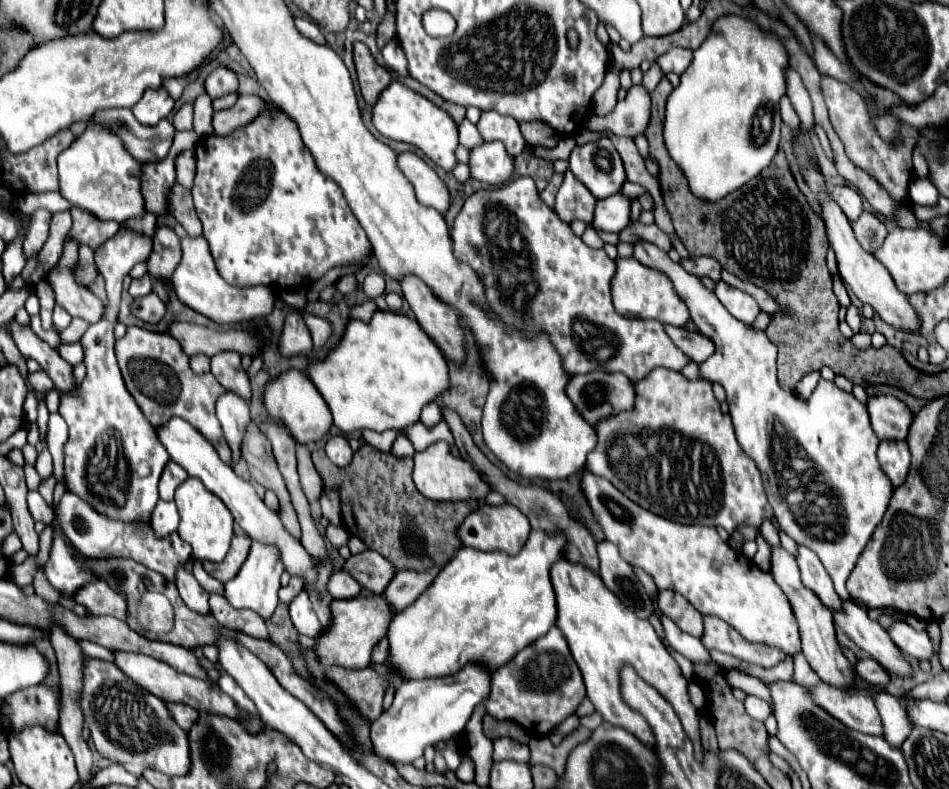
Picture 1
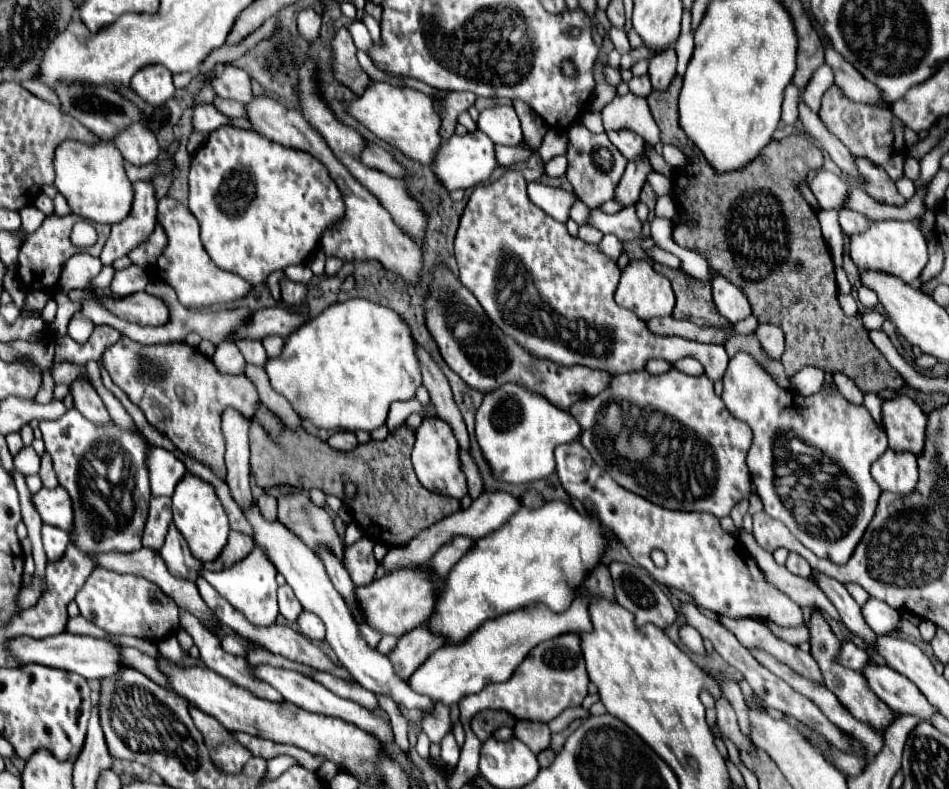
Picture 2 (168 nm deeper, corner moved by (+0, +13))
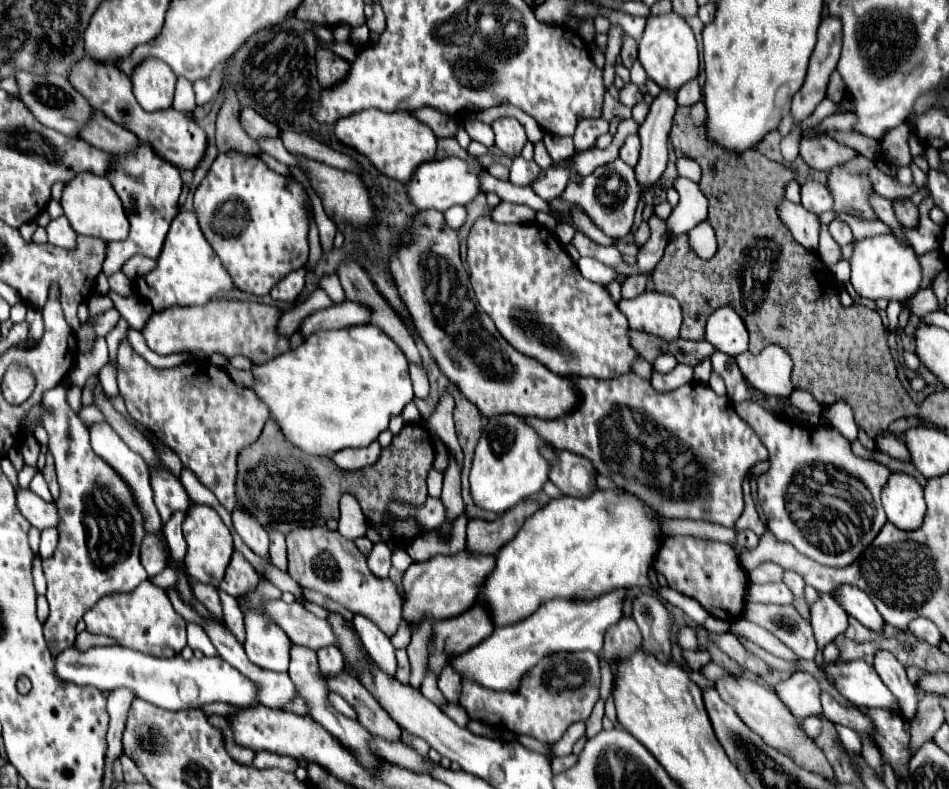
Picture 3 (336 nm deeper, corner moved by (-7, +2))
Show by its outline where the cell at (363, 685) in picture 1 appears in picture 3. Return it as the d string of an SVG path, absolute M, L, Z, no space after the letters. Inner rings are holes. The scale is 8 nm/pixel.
M477 602L467 612L455 618L437 620L433 626L435 642L433 650L429 652L429 670L439 674L451 654L467 652L481 640L489 638L493 628L493 620L485 610L483 602Z

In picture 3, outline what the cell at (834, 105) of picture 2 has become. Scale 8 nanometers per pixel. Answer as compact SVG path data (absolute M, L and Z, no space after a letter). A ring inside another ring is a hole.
M823 136L823 138L813 138L813 140L803 138L801 146L799 146L799 156L811 168L815 168L819 172L825 172L835 164L841 164L845 160L855 158L857 152L853 148L845 146L845 144L835 142L833 138Z

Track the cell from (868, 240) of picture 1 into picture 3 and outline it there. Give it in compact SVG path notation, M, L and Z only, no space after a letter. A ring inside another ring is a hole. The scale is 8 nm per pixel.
M833 220L829 224L829 232L833 236L833 240L839 244L839 246L847 246L853 242L853 234L851 234L851 228L839 220Z

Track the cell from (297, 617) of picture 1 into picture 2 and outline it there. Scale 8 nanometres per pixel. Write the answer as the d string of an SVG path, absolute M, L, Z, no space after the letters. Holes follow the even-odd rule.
M302 611L300 617L298 617L298 627L300 631L310 637L310 639L324 639L324 633L326 633L326 627L322 623L322 619L318 619L318 615L310 613L310 611Z

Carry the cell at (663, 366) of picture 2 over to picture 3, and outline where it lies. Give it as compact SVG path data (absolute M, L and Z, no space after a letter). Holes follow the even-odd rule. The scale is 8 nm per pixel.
M641 358L632 364L632 372L647 380L650 380L653 369L652 364Z

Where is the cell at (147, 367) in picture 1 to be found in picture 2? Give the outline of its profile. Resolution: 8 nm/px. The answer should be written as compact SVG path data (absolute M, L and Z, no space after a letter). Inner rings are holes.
M126 335L104 351L104 365L112 381L144 411L154 429L164 433L186 455L206 463L220 479L226 477L220 417L226 407L246 411L252 401L258 401L258 393L246 375L218 373L208 357L184 341L142 345Z

